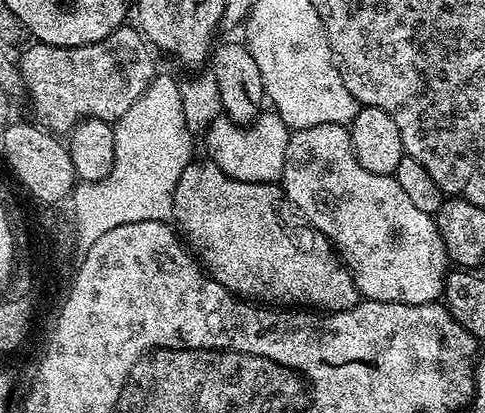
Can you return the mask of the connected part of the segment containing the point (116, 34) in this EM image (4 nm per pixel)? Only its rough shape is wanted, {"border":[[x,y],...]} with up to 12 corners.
{"border":[[121,25],[18,57],[26,101],[64,135],[115,123],[152,81],[149,42]]}

